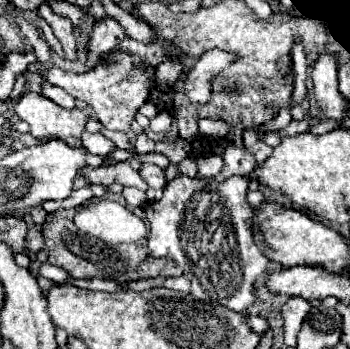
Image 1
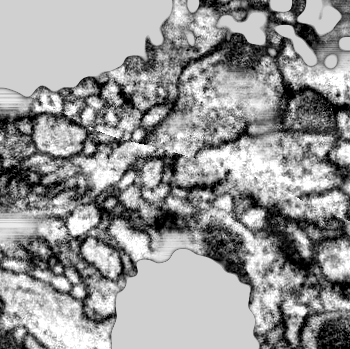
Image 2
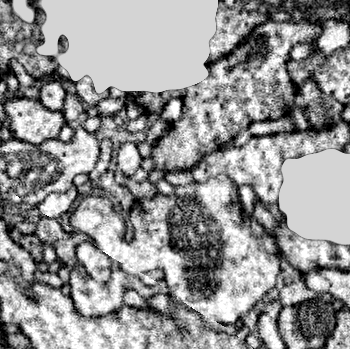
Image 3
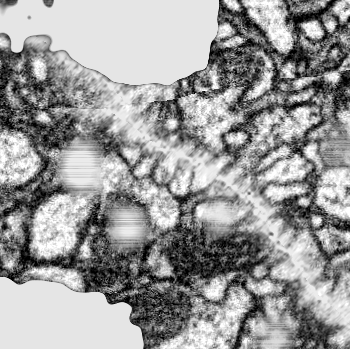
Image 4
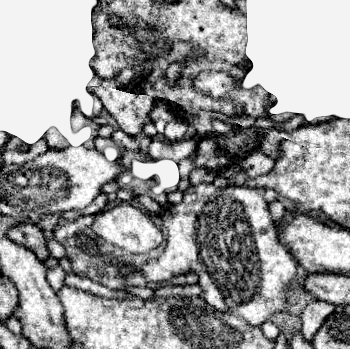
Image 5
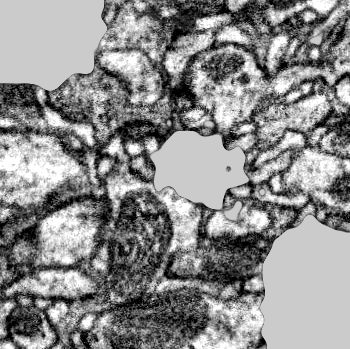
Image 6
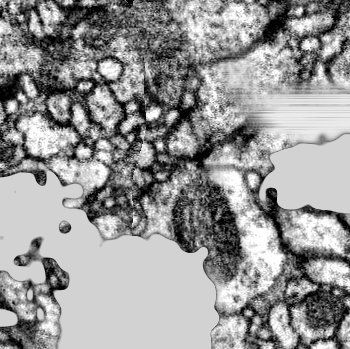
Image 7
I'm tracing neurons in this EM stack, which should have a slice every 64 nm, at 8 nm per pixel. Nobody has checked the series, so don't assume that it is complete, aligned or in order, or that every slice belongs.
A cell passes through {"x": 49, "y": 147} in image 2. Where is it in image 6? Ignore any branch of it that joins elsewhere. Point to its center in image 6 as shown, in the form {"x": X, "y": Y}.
{"x": 275, "y": 118}

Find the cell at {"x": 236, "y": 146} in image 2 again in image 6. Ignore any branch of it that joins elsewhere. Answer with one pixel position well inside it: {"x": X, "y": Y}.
{"x": 2, "y": 172}

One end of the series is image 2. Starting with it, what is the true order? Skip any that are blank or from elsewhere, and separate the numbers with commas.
2, 3, 7, 5, 1, 6, 4

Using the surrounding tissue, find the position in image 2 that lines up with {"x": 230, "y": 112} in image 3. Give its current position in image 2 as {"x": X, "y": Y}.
{"x": 223, "y": 110}

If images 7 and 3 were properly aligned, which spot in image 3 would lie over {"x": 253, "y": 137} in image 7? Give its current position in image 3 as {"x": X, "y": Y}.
{"x": 245, "y": 146}

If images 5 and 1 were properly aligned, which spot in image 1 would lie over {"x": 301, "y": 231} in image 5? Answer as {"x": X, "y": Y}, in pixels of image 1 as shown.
{"x": 283, "y": 225}

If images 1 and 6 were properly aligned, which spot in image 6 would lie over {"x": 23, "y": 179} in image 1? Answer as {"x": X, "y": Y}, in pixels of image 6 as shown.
{"x": 326, "y": 179}

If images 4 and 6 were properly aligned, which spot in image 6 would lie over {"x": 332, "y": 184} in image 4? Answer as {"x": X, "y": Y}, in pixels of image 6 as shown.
{"x": 336, "y": 175}

